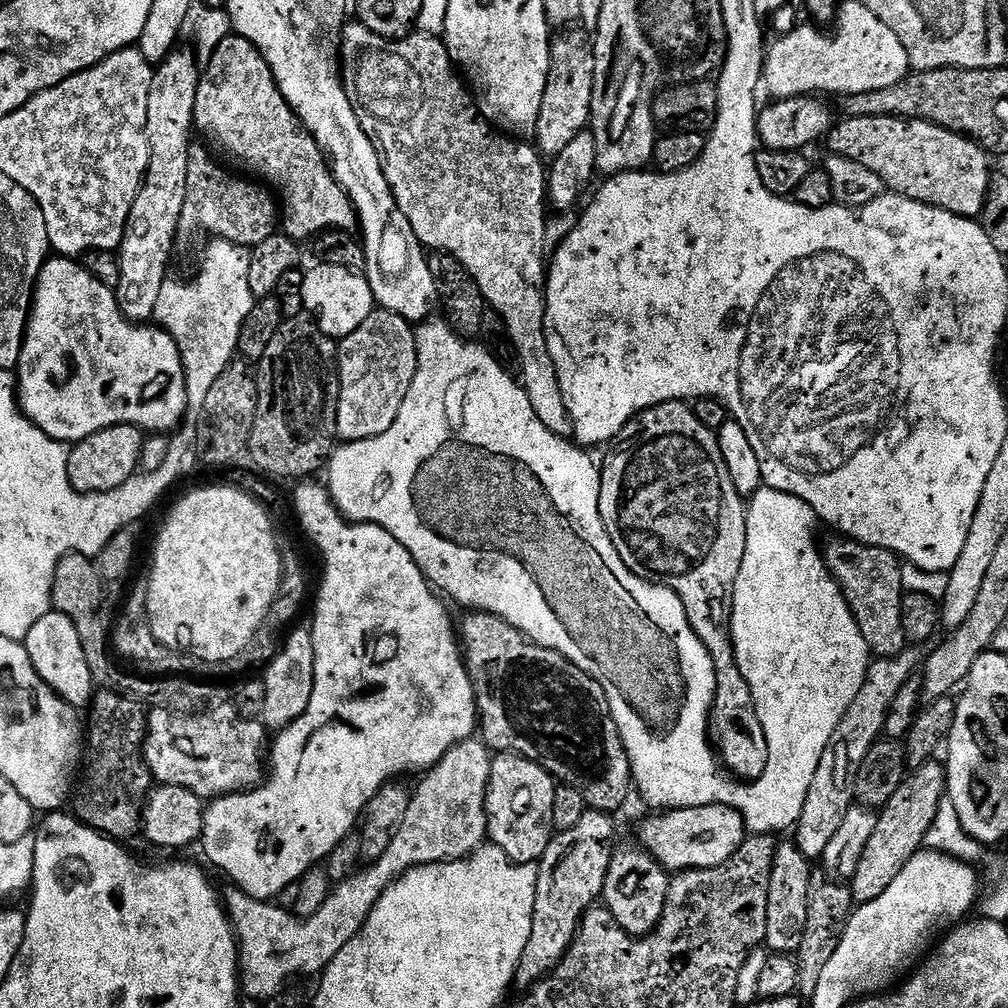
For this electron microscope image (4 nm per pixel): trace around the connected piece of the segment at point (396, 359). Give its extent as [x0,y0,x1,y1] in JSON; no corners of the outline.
[334,311,417,442]

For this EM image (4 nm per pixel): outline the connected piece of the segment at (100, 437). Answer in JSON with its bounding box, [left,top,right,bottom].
[68,424,145,492]

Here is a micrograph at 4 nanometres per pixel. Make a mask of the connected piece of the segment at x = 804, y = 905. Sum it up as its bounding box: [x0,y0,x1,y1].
[766,842,814,954]

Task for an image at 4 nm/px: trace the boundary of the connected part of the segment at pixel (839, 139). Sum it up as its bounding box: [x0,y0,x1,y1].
[826,116,994,218]

